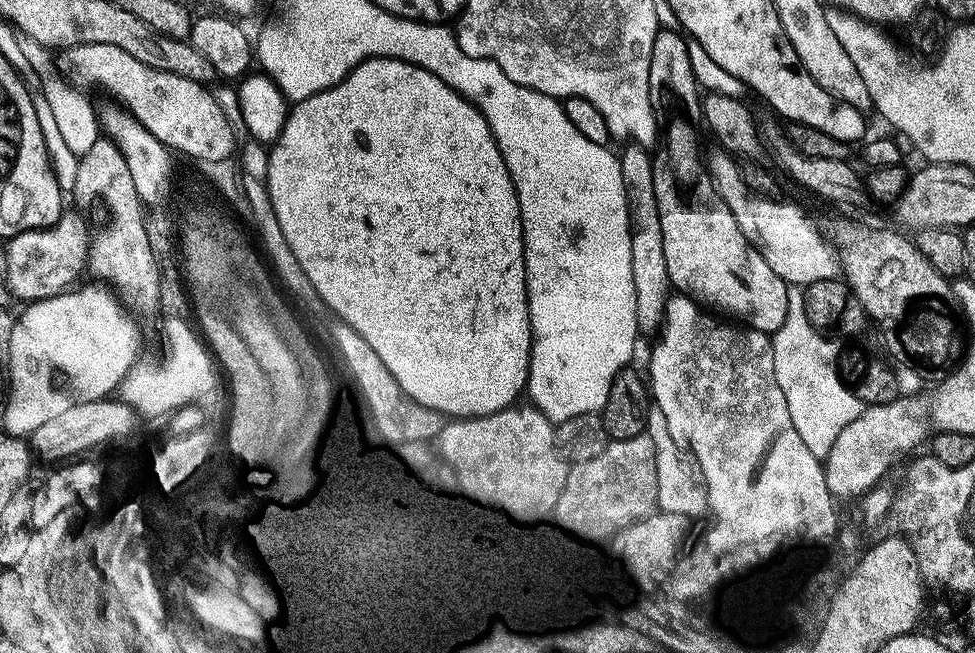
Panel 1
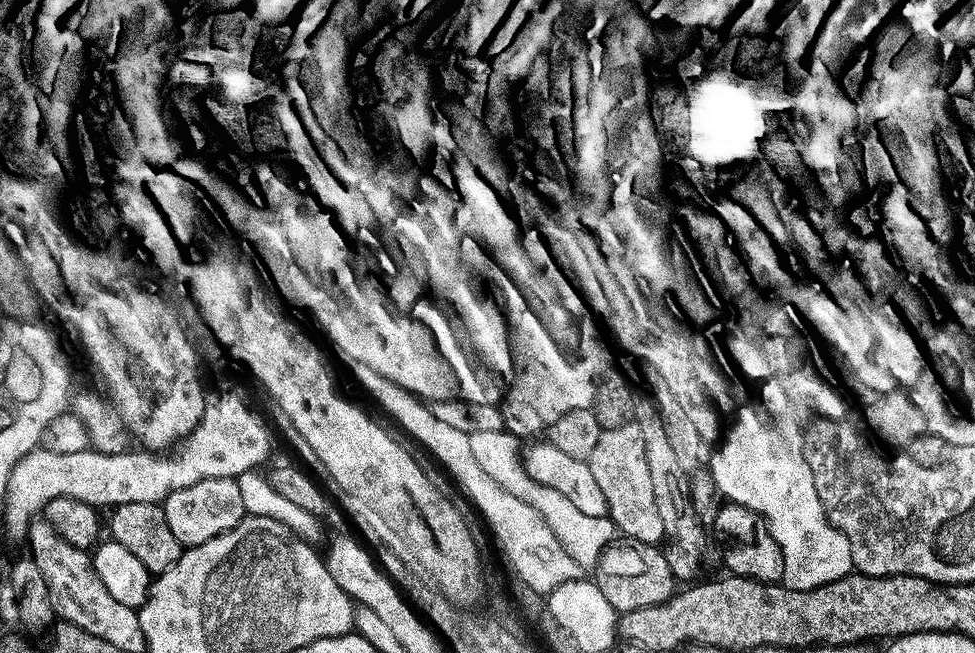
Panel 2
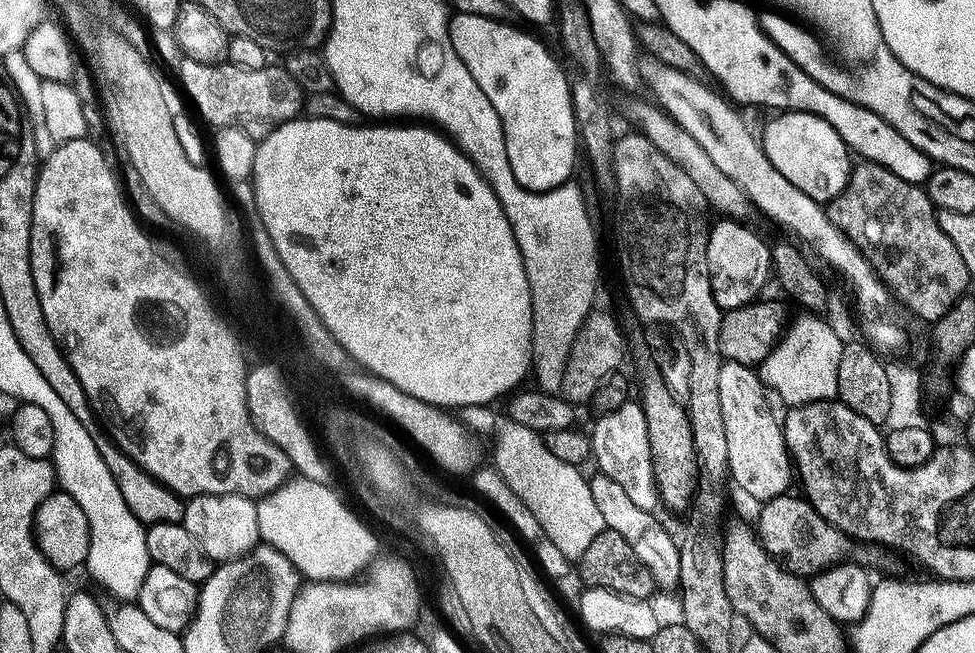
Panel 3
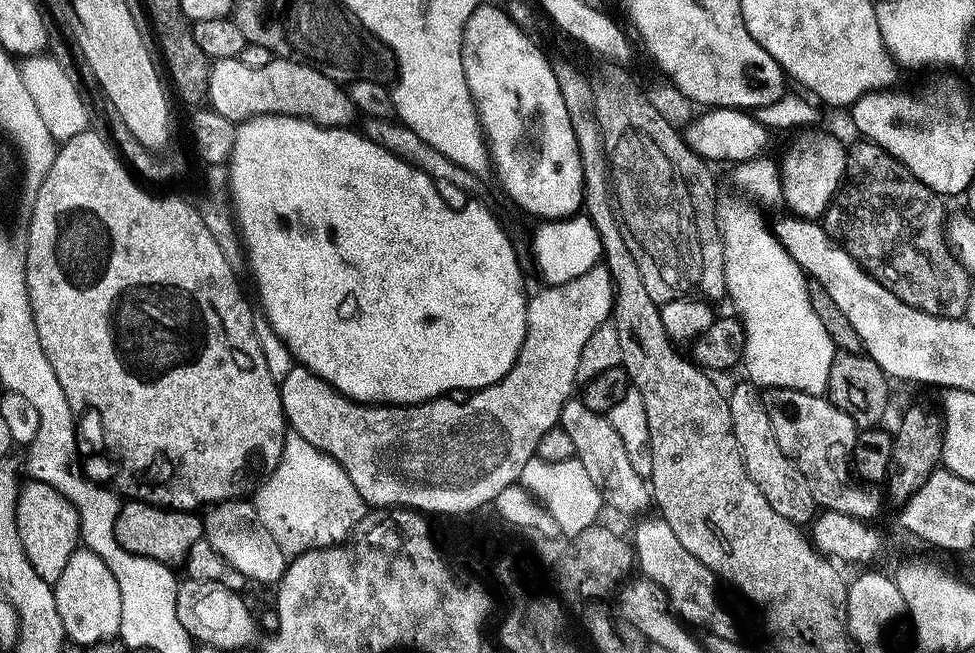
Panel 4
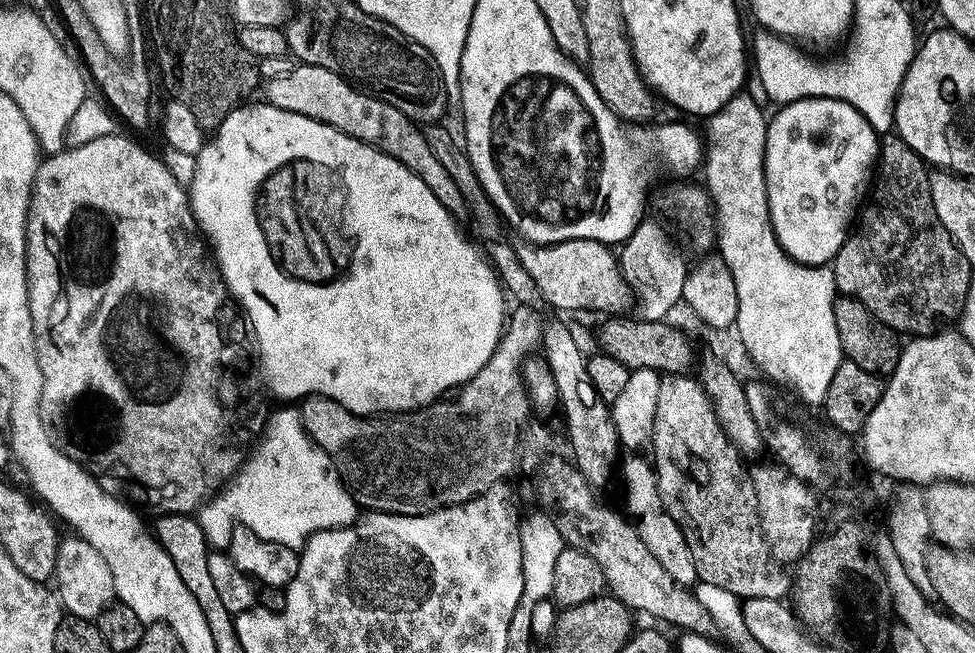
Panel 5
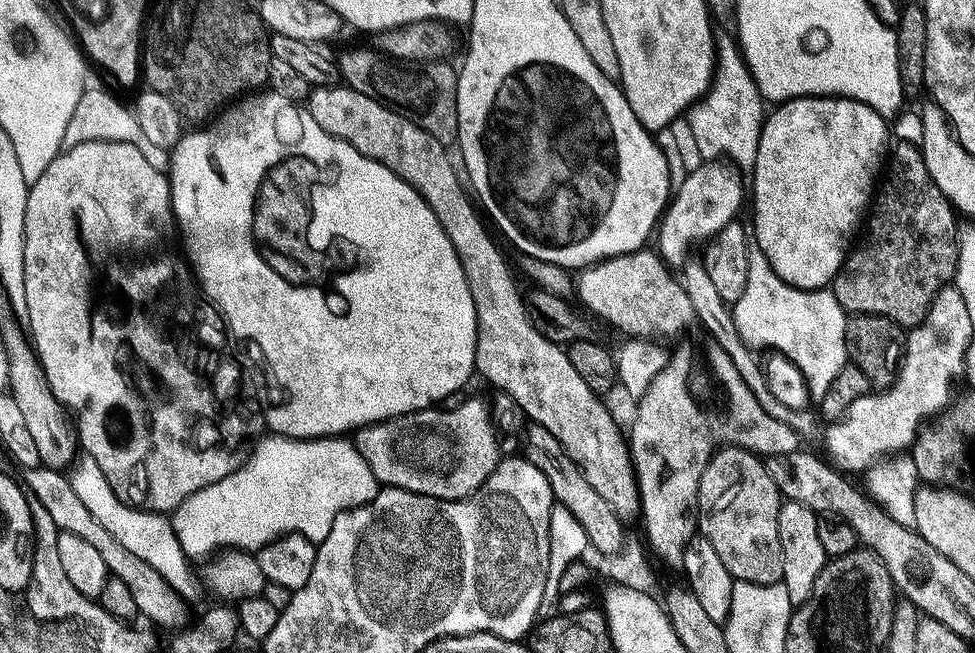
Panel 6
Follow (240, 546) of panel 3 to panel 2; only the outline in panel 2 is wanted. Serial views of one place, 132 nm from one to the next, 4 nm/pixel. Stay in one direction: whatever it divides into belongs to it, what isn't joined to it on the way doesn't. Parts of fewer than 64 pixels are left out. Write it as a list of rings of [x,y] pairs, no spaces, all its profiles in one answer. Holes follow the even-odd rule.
[[[239,479],[203,480],[198,486],[183,488],[173,492],[162,505],[166,522],[174,530],[174,538],[184,545],[185,549],[197,548],[230,530],[234,530],[246,517],[245,489]]]

